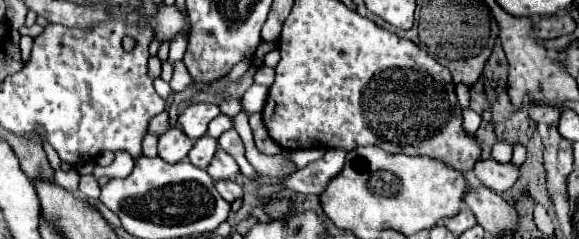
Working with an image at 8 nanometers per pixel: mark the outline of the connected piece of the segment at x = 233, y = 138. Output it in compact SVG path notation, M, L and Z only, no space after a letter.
M234 129L222 133L220 139L218 139L218 143L220 143L220 149L224 149L226 153L230 153L230 155L234 157L234 161L240 165L240 169L242 169L242 173L244 173L246 177L250 177L250 179L262 177L256 169L252 169L252 165L250 165L248 159L244 157L244 143L242 143L240 135L238 135Z

